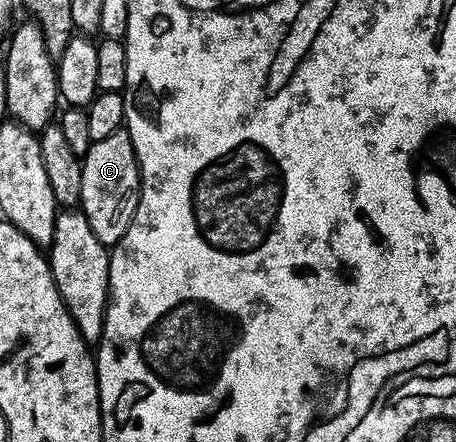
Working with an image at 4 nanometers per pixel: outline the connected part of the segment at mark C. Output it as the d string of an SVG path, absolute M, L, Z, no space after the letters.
M122 127L114 131L114 135L106 135L106 139L93 141L88 149L88 154L82 158L82 195L80 196L79 208L86 215L94 235L102 244L109 247L118 244L122 235L130 227L134 219L134 211L140 202L140 165L134 155L134 143L130 143L130 135L127 128Z

